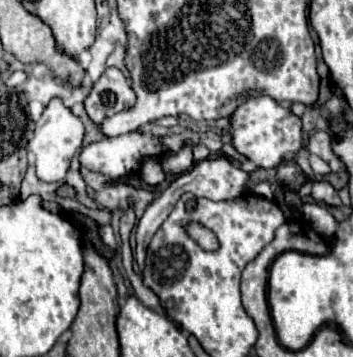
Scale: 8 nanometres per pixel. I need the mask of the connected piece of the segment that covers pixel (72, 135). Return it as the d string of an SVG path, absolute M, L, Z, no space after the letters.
M52 99L48 103L48 107L44 109L42 117L36 123L34 129L34 137L28 141L28 149L34 155L34 167L36 167L36 175L40 181L62 181L72 157L80 151L82 147L82 139L84 139L84 123L80 117L76 117L64 103L62 99Z

